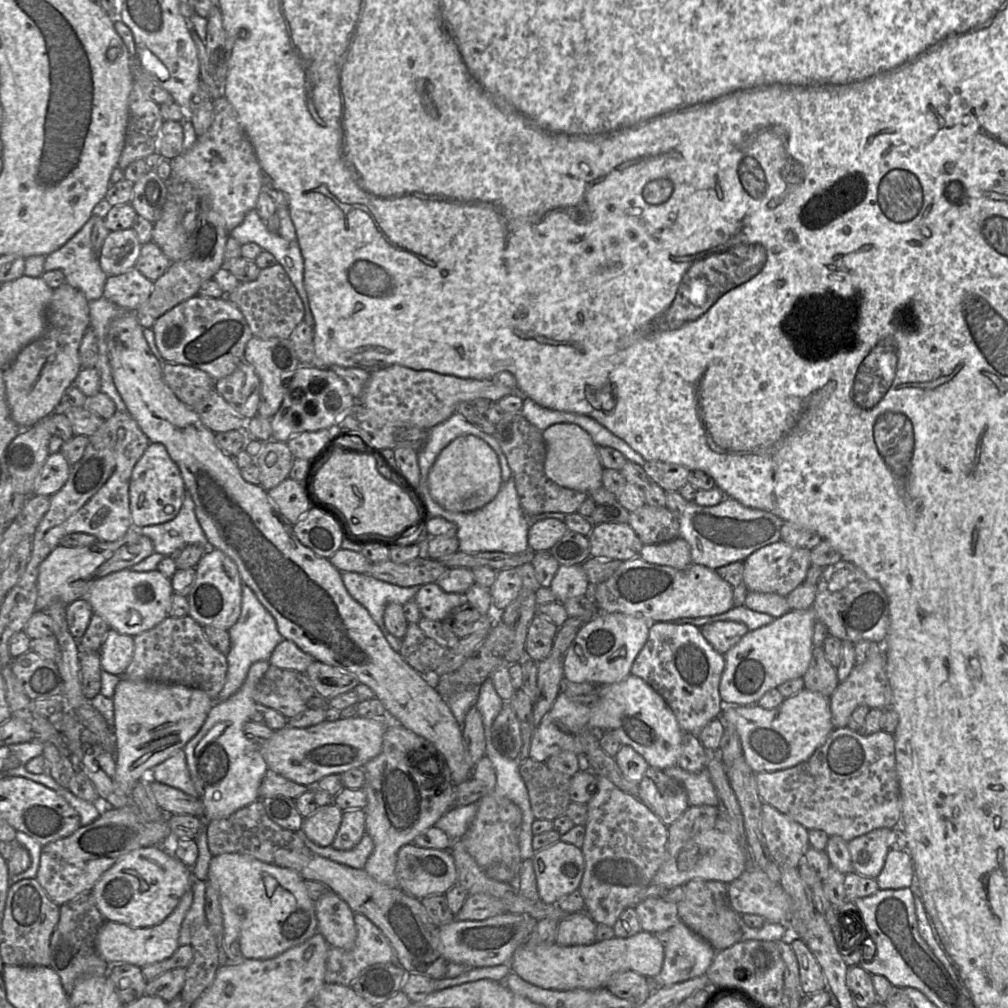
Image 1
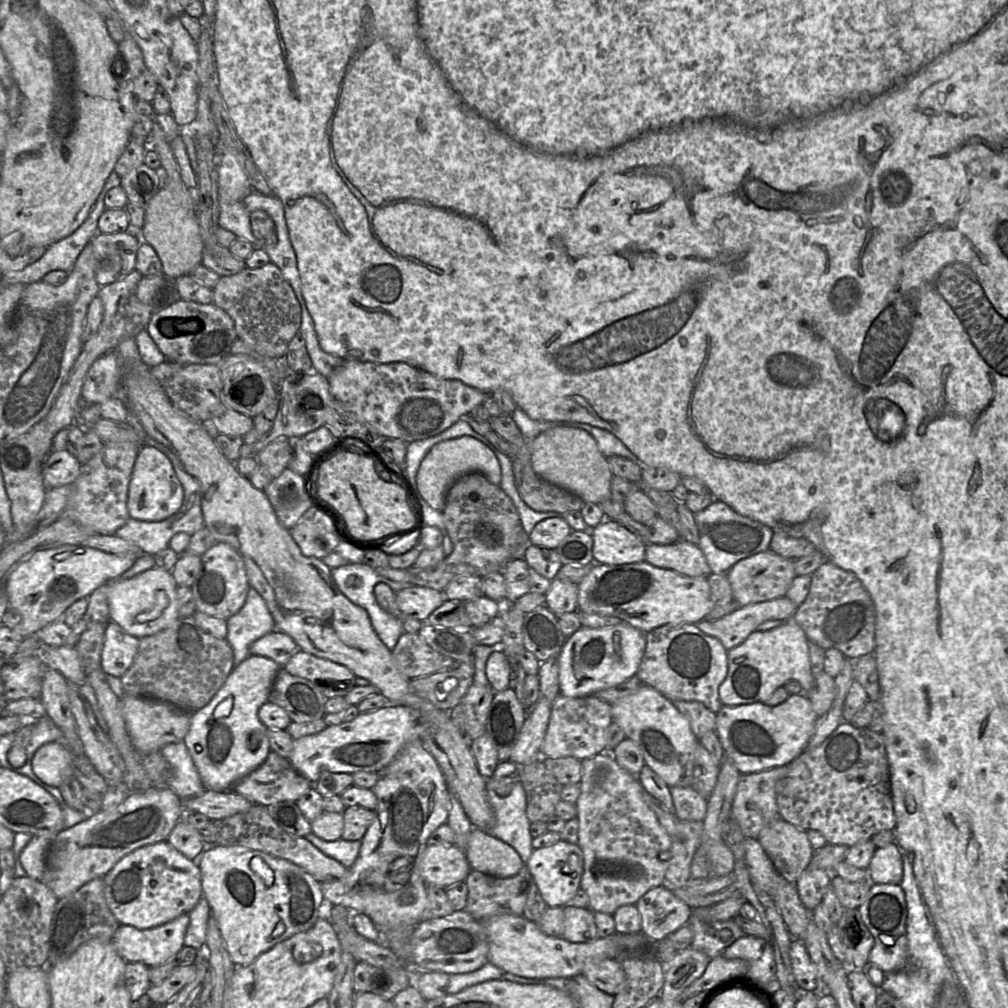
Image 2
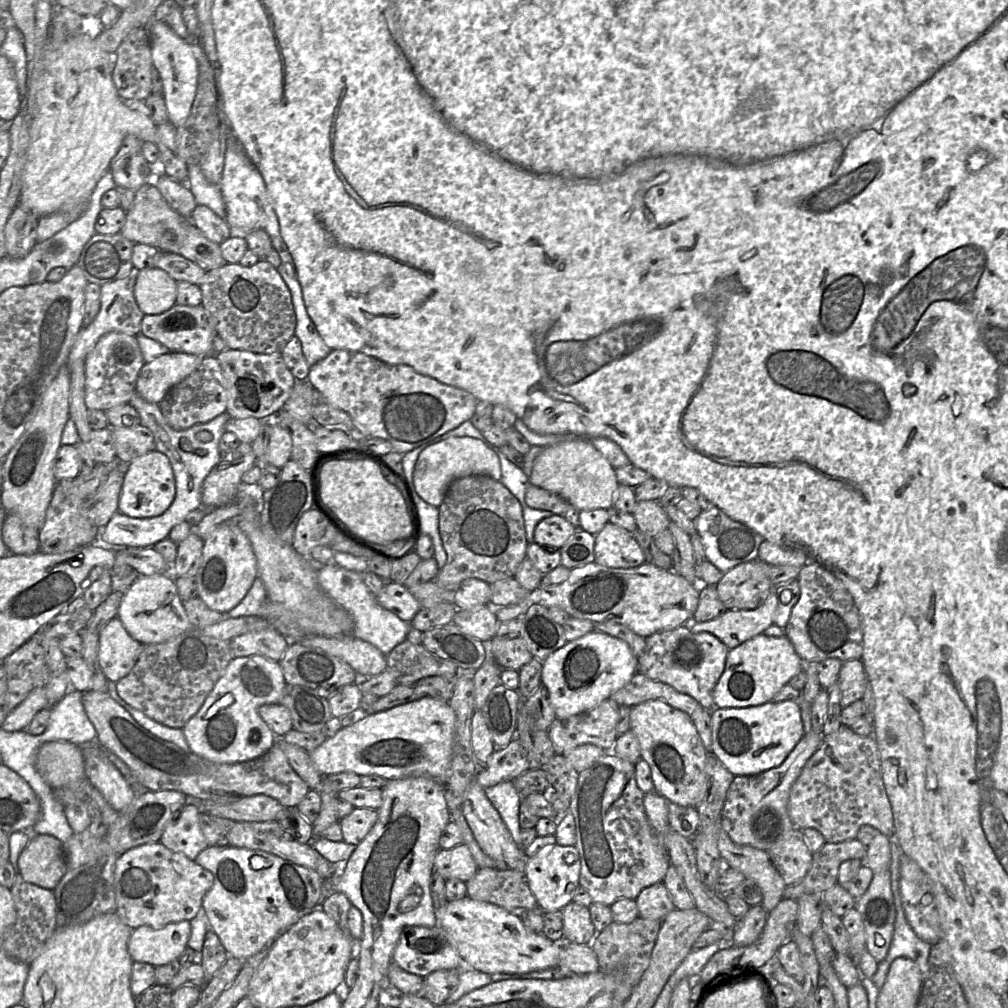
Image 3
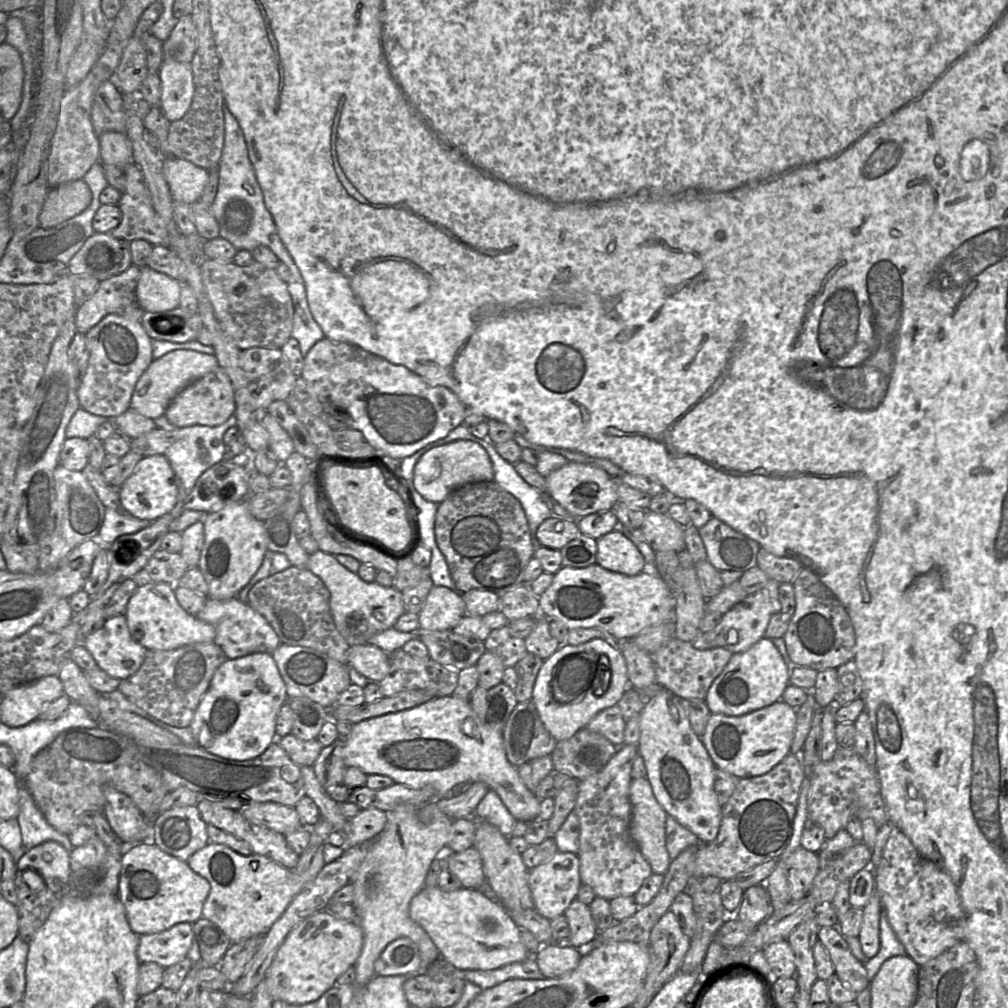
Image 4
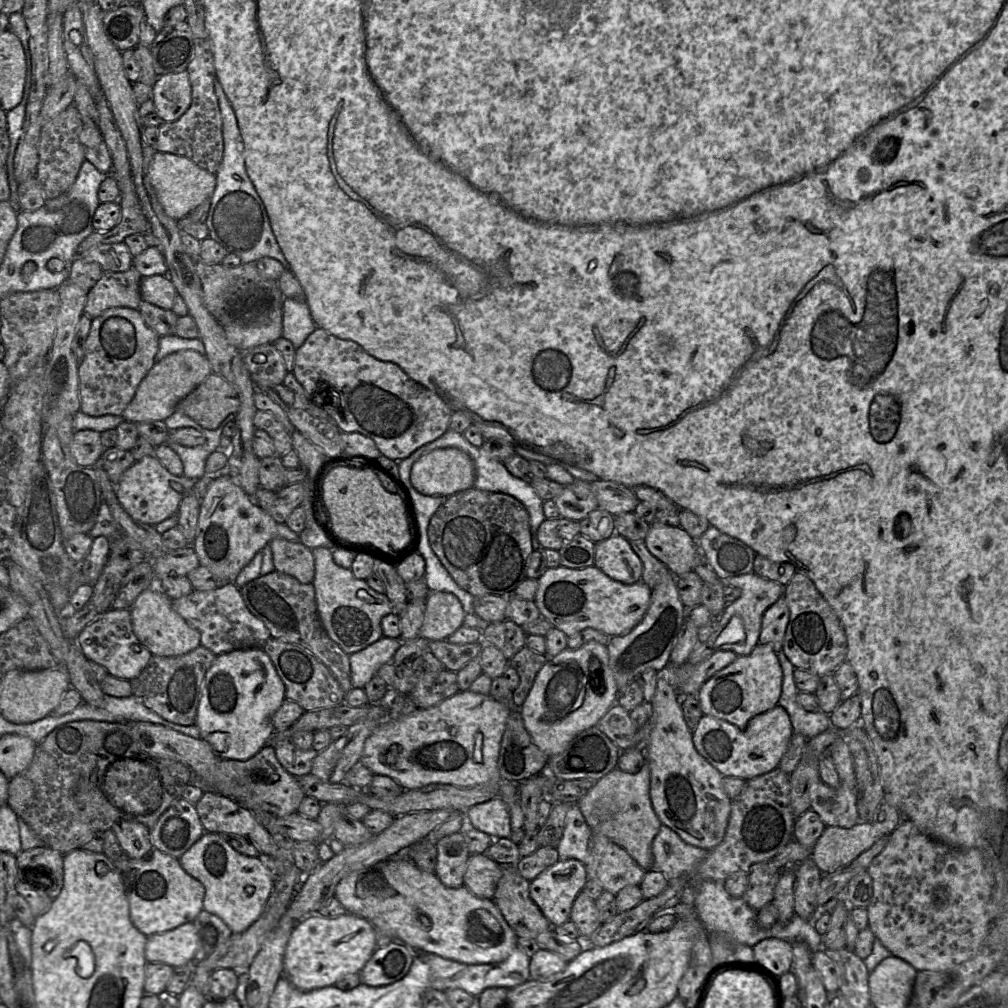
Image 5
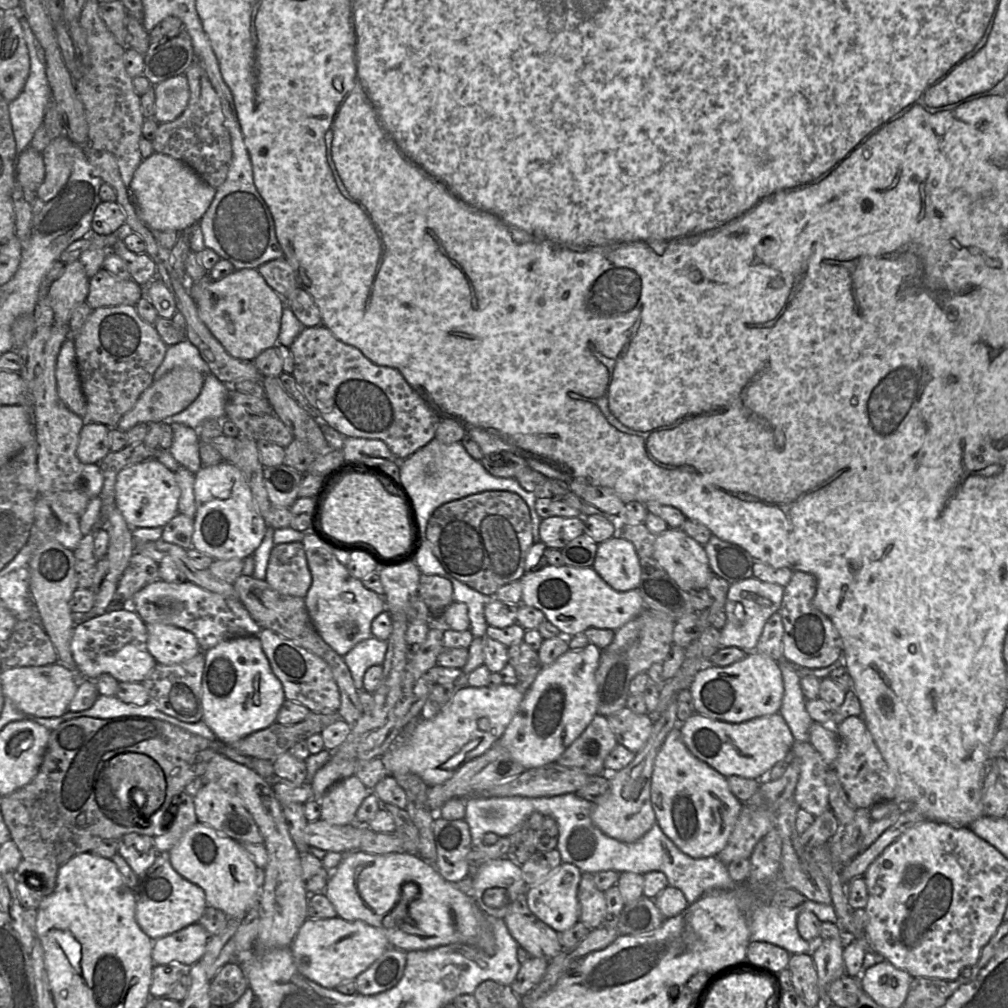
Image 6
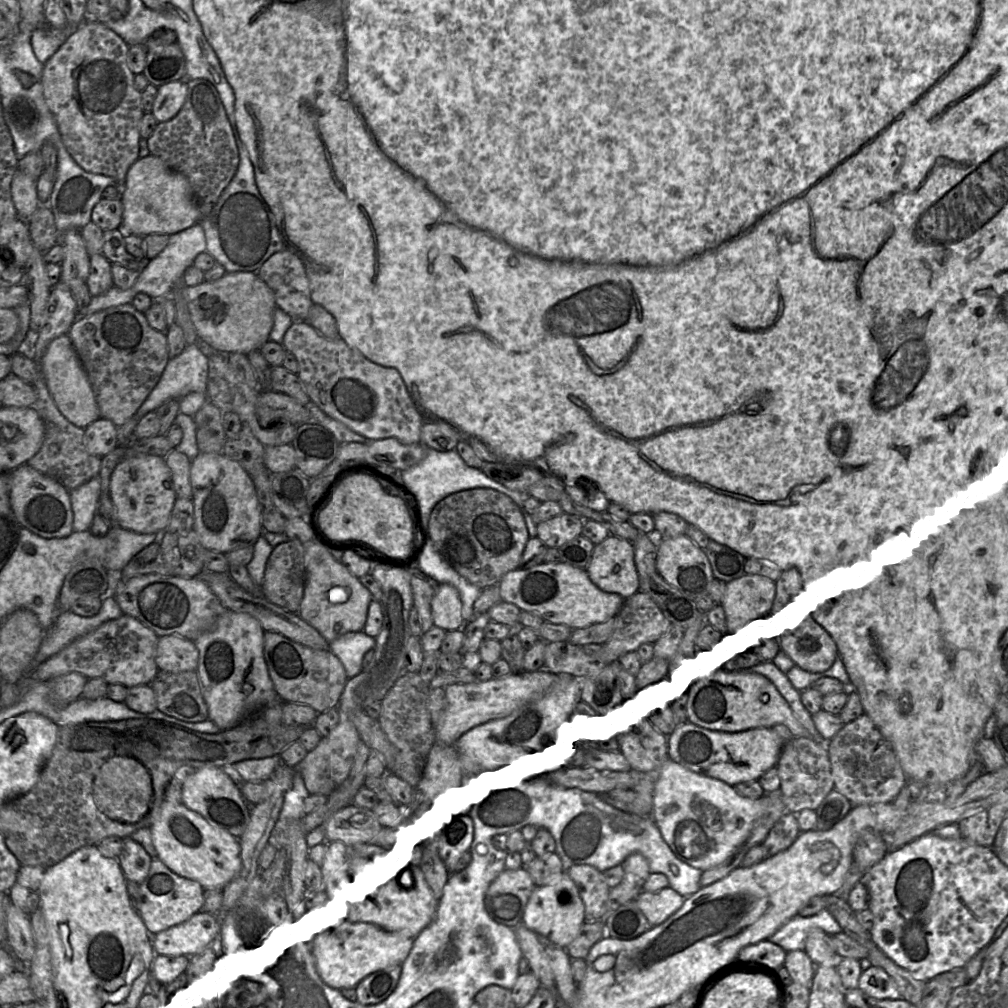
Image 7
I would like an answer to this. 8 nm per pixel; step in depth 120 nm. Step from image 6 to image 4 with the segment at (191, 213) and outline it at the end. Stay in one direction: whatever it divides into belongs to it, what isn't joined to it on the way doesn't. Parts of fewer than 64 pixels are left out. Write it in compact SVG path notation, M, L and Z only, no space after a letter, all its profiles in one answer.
M174 156L164 158L163 174L173 201L189 205L200 200L209 180L209 170Z

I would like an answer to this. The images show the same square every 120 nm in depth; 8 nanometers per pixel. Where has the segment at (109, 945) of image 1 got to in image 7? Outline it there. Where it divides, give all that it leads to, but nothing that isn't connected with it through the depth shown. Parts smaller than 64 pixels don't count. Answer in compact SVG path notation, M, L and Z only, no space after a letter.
M199 912L188 921L155 936L157 955L167 957L222 954L221 946L221 924L206 912Z

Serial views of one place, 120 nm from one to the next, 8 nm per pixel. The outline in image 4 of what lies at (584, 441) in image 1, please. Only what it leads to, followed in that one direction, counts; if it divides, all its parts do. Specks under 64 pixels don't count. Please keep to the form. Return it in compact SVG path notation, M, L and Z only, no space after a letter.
M569 461L566 465L550 473L546 478L547 493L576 518L612 510L618 501L617 485L601 468Z

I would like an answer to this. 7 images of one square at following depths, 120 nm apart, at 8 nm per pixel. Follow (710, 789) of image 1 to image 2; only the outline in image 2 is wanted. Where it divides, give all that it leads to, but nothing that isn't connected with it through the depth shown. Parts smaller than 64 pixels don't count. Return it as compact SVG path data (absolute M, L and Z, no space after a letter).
M692 786L669 787L673 799L675 812L680 820L703 821L708 800L701 796Z

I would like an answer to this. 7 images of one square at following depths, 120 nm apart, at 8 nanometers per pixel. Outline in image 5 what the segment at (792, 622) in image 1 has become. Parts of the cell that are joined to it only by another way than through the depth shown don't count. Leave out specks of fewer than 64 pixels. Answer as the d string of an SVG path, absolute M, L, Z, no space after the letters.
M757 644L748 655L738 656L736 660L714 674L700 688L697 698L704 715L725 720L744 729L754 716L764 713L778 705L782 690L783 671L777 653L771 644Z

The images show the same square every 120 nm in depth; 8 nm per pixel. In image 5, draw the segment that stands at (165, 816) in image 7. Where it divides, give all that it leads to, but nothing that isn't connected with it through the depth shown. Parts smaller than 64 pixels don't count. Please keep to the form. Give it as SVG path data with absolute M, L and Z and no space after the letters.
M205 832L202 837L195 842L189 850L187 850L179 859L179 863L181 867L193 878L200 881L205 887L205 896L203 901L203 909L207 912L210 912L219 918L221 918L226 925L231 929L233 933L244 933L262 914L264 907L273 891L274 888L274 878L273 873L268 867L268 859L261 860L258 857L250 857L244 854L237 852L234 848L232 848L224 839L220 837L218 833L209 833Z

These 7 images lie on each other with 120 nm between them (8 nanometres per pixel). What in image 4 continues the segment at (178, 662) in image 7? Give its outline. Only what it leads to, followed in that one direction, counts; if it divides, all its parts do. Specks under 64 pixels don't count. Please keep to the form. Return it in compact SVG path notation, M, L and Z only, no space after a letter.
M141 581L130 597L124 615L132 637L147 650L174 650L195 643L212 643L216 634L212 625L185 611L175 597L174 585L164 582Z

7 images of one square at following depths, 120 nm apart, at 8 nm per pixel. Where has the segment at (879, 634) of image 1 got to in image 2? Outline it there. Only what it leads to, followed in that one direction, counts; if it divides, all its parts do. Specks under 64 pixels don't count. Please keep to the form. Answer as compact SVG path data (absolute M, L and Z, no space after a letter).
M831 562L822 564L812 574L810 590L804 602L798 606L793 619L804 630L809 642L824 650L835 648L850 660L873 653L875 649L875 608L873 601L860 580L852 572L843 570Z

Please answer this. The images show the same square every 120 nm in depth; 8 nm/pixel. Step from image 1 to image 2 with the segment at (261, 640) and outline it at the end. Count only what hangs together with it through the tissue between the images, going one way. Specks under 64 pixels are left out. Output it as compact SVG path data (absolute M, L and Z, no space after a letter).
M249 587L242 608L227 620L226 640L234 654L234 667L250 654L250 645L276 630L275 622L265 600Z

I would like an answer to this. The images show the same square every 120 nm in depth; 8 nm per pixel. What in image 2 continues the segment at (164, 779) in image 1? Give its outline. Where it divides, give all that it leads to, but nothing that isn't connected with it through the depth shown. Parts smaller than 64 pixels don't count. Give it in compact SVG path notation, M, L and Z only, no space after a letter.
M184 740L170 743L161 750L170 765L170 778L167 786L180 799L187 799L203 794L206 790Z

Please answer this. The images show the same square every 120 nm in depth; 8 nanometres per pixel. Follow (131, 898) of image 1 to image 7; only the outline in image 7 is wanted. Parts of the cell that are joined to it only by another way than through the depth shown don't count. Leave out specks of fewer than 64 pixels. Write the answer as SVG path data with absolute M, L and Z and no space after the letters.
M154 859L147 878L140 885L139 915L149 932L157 936L199 913L205 903L205 891L198 882L175 874L160 859Z

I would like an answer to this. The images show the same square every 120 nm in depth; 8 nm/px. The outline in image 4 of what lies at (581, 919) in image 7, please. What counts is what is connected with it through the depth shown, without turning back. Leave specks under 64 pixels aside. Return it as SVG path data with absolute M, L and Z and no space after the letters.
M557 851L529 873L535 909L548 920L564 914L582 884L579 857L571 852Z

